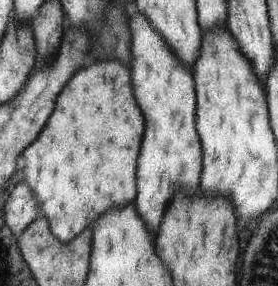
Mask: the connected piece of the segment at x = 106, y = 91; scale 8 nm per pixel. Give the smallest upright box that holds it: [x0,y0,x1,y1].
[23,62,145,244]

